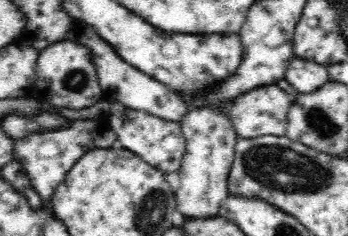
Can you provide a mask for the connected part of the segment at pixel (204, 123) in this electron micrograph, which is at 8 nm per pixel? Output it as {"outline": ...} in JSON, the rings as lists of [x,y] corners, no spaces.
{"outline":[[[217,107],[192,108],[179,122],[186,139],[186,150],[177,173],[179,188],[174,190],[176,209],[184,217],[213,217],[219,213],[219,201],[229,196],[227,179],[239,136],[226,112]]]}

